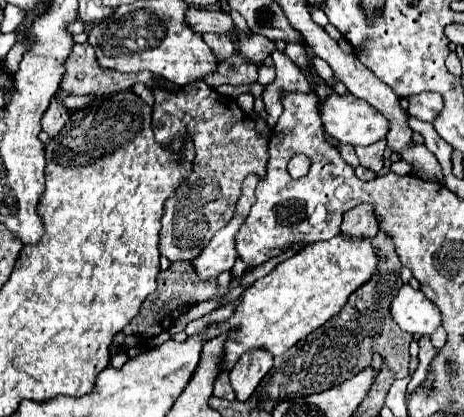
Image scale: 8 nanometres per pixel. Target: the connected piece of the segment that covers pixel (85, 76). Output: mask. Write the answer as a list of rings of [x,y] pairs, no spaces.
[[[76,44],[66,62],[66,72],[60,82],[60,88],[70,94],[112,94],[132,88],[136,82],[146,84],[148,88],[164,88],[164,82],[156,82],[156,74],[140,72],[140,74],[120,74],[112,70],[100,70],[96,66],[96,56],[92,46]]]

